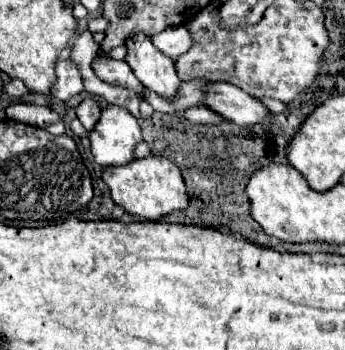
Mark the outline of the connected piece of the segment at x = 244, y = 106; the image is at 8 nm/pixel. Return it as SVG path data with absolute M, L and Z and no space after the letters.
M213 82L209 86L207 106L239 126L255 126L271 118L269 108L259 98L227 82Z

